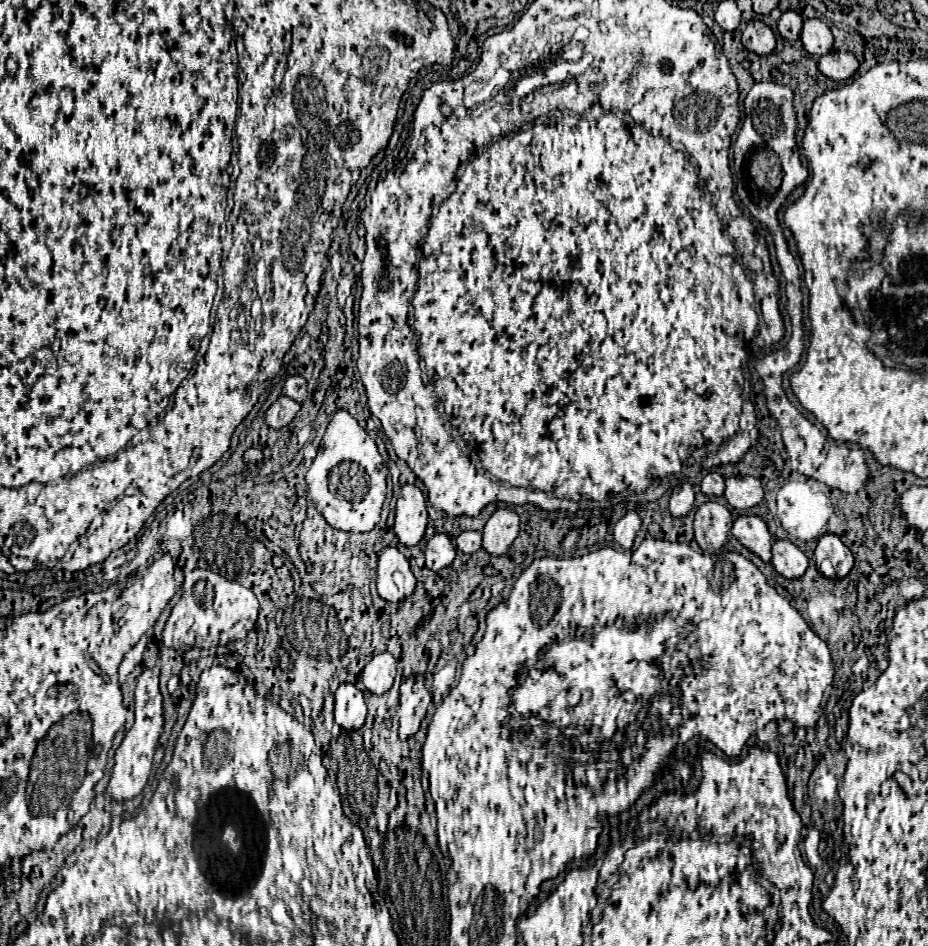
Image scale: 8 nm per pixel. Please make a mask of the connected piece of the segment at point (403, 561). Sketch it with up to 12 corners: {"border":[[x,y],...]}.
{"border":[[396,547],[380,553],[376,587],[386,601],[414,593],[416,577]]}

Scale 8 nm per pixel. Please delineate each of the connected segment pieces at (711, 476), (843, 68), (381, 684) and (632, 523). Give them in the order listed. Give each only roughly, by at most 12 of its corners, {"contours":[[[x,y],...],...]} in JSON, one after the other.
{"contours":[[[710,471],[702,479],[702,493],[708,497],[724,495],[724,477]],[[830,51],[818,61],[818,69],[844,81],[858,69],[854,53]],[[374,655],[362,671],[364,687],[384,695],[396,677],[396,659]],[[628,511],[614,527],[614,541],[632,549],[640,529],[636,511]]]}

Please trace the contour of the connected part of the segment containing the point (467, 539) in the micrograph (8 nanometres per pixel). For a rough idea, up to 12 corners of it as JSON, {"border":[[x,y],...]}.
{"border":[[462,531],[456,545],[464,553],[474,553],[482,547],[478,531]]}

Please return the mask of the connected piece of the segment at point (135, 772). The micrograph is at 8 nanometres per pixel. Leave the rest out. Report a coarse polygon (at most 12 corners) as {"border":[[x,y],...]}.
{"border":[[158,673],[136,680],[134,725],[114,753],[106,793],[136,797],[164,727]]}

